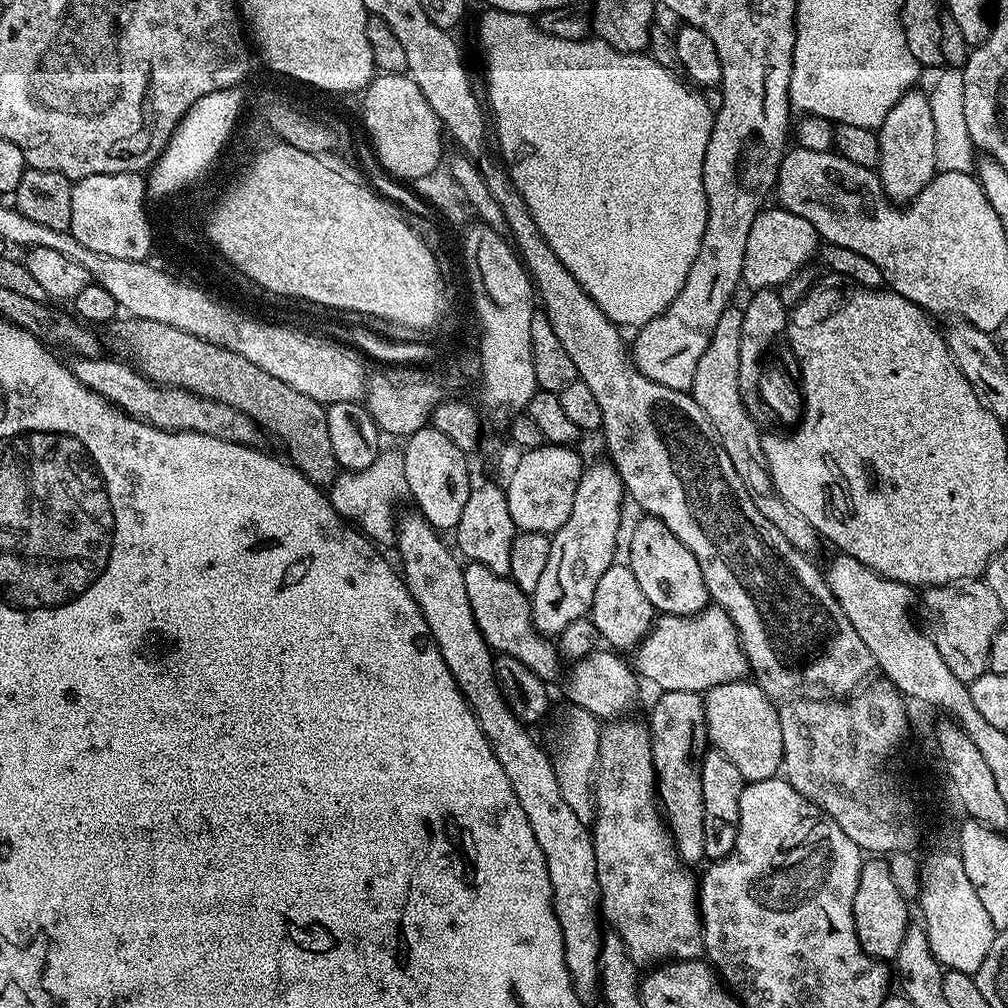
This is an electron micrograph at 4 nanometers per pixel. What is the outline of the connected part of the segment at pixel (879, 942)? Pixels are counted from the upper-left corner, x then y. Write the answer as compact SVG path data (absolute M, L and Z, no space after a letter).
M884 858L865 859L858 878L858 890L854 890L854 928L867 956L885 962L895 961L910 923L907 902L905 894L900 892L891 876L889 861Z

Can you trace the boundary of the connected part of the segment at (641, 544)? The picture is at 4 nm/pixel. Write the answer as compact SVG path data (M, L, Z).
M647 514L639 518L641 520L633 526L632 537L628 540L626 563L634 578L638 578L642 594L650 598L653 609L665 616L693 616L709 607L710 597L698 558L694 558L694 554L690 554L690 550L686 550L678 538L674 538L670 526Z

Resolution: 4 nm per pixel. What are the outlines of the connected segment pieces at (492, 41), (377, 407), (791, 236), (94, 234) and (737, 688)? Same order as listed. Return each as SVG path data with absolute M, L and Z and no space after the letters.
M497 8L484 10L480 16L480 25L476 28L476 36L480 39L480 52L484 55L485 66L488 67L486 104L487 107L488 104L492 107L491 119L492 116L496 119L494 140L500 143L500 148L504 151L503 163L509 169L516 168L516 189L522 194L522 198L526 198L526 206L530 206L530 214L534 214L534 222L538 222L542 238L546 238L554 254L558 254L562 266L570 270L570 274L584 287L586 294L590 294L590 298L600 307L602 314L606 314L618 326L639 326L650 322L667 310L674 298L678 298L678 290L682 290L682 282L686 282L686 274L690 274L690 266L694 266L694 258L698 258L698 246L702 246L702 234L706 230L708 217L706 190L702 186L702 162L706 158L706 142L714 119L713 105L711 108L704 97L707 95L689 86L677 73L662 66L651 54L619 52L599 38L554 38L541 32L527 15L519 12Z
M380 366L366 380L363 403L374 418L381 433L407 438L418 430L429 427L432 411L441 403L442 395L436 384L420 366Z
M779 206L765 207L758 218L754 218L754 226L750 226L750 238L746 238L743 283L749 284L752 290L779 289L779 284L786 283L817 252L818 237L814 226L810 226L806 218L798 218L798 214L790 214L790 210Z
M138 172L94 174L72 186L70 231L82 246L110 254L110 258L148 260L152 248L152 224L146 206L145 177Z
M745 678L714 686L703 701L706 736L712 739L711 747L734 762L744 781L773 779L780 772L784 757L780 709L773 697L765 694L759 684Z

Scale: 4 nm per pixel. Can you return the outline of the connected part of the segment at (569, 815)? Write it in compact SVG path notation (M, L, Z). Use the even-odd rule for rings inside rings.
M411 511L397 519L394 541L394 548L400 551L401 565L399 564L399 567L402 569L404 585L410 590L414 602L418 602L430 626L430 634L434 634L434 642L446 666L450 666L450 674L454 674L454 682L472 708L472 713L476 715L476 721L480 723L480 729L484 732L484 737L488 739L494 758L498 758L506 778L510 778L510 786L518 798L518 806L526 810L526 822L530 822L530 830L534 830L534 838L538 838L538 846L542 846L542 854L546 858L552 887L552 906L556 910L556 917L562 930L564 957L572 985L581 1002L585 1006L592 1006L595 1000L597 1002L601 999L599 954L606 932L604 928L600 929L602 909L598 886L598 866L594 858L594 842L589 825L584 824L582 818L577 818L574 810L570 810L566 798L562 798L562 790L558 790L553 757L549 753L547 756L543 746L528 733L531 731L514 714L504 692L500 689L500 683L496 677L494 653L482 638L482 630L478 630L478 622L474 622L474 610L470 610L470 598L466 598L464 570L457 553L451 547L448 549L444 545L444 540L440 537L443 535L432 527L432 523L426 517L421 516L419 511Z

